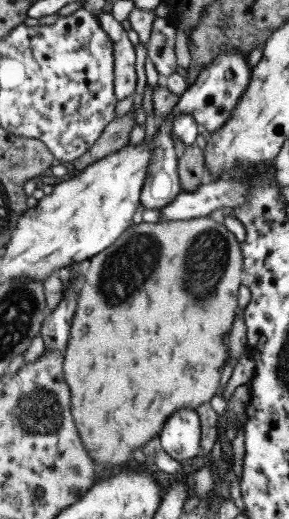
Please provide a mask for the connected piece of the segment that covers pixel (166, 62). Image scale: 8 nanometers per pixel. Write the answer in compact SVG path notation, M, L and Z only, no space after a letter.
M156 17L153 20L145 48L161 80L169 74L176 73L174 34L175 27L165 19Z

